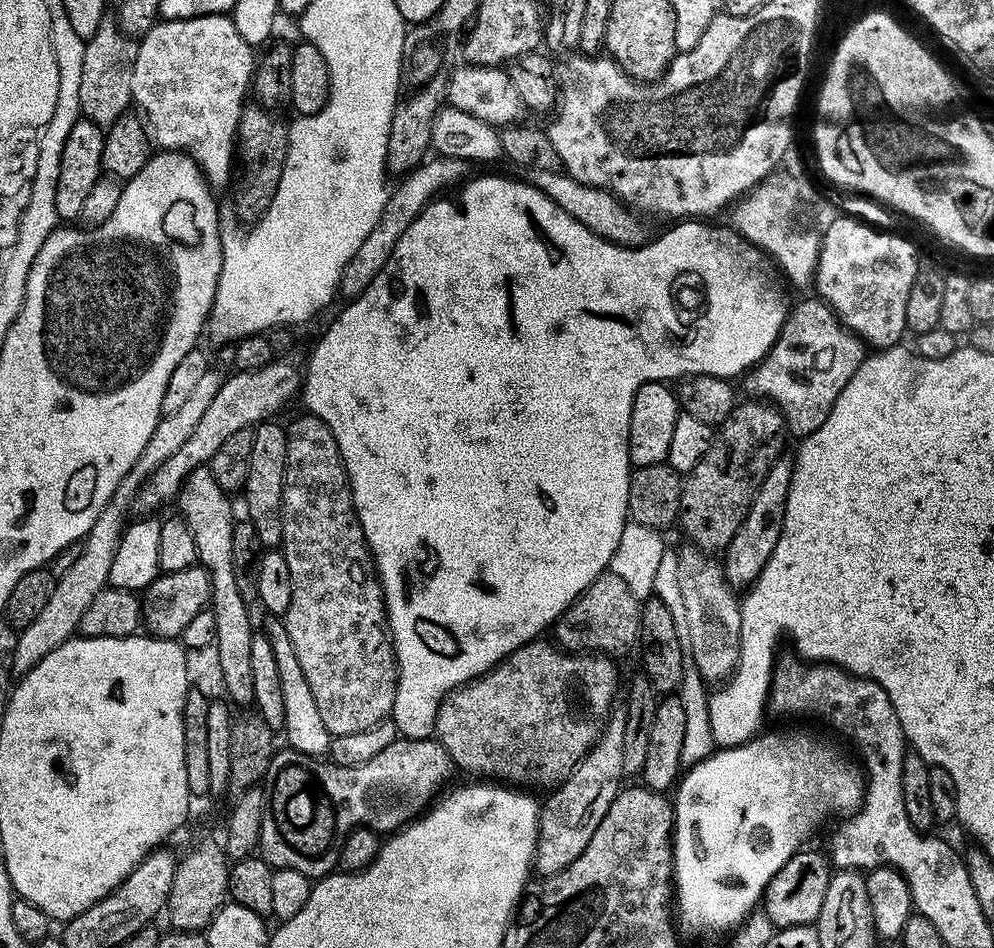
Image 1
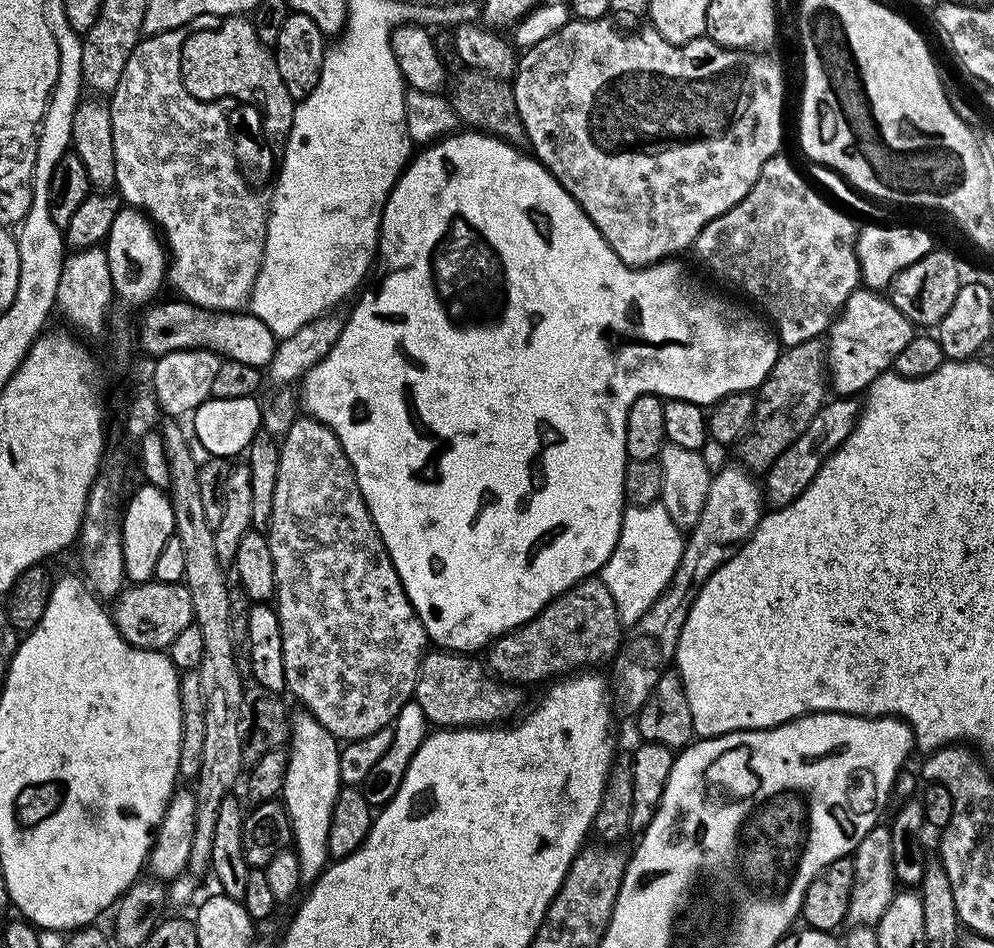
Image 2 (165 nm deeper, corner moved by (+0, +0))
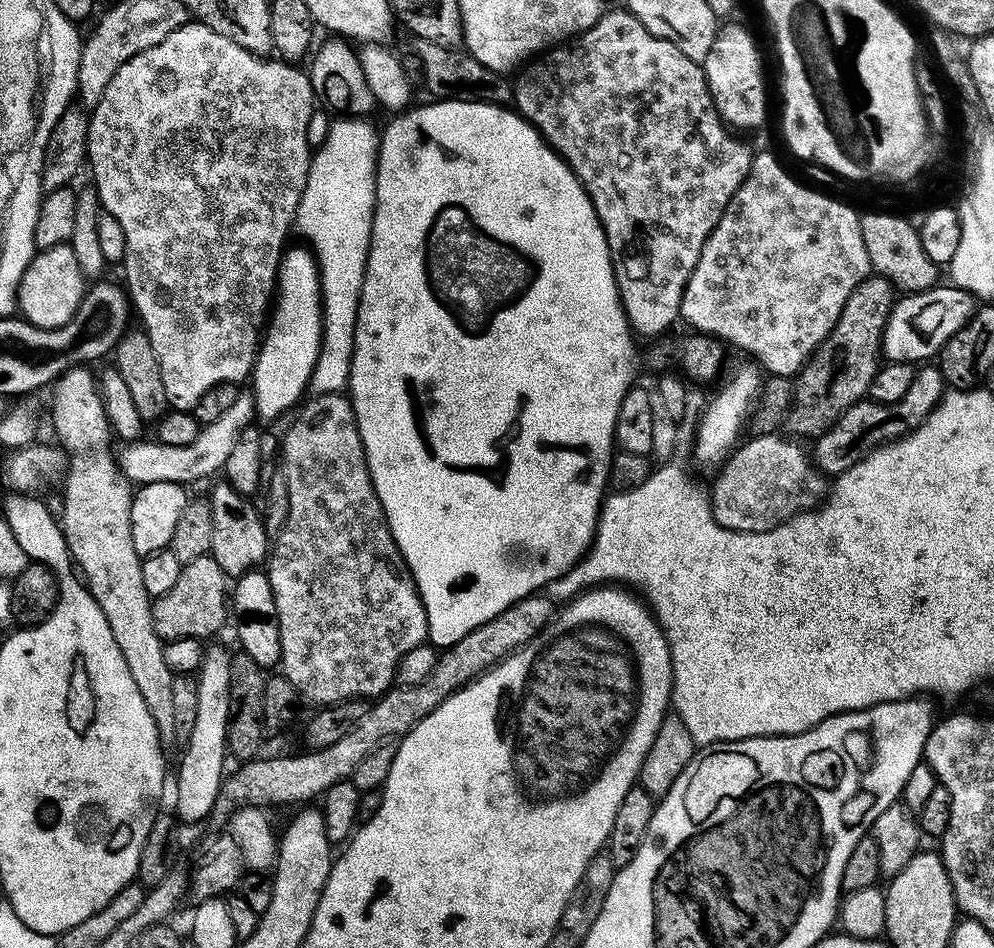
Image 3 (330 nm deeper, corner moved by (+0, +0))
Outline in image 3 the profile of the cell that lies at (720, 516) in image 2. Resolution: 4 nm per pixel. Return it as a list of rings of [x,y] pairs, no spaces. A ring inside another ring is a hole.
[[[749,435],[748,441],[745,439],[743,443],[733,448],[728,459],[719,465],[720,473],[712,484],[712,492],[710,490],[710,511],[718,526],[735,532],[774,530],[774,526],[782,526],[797,512],[807,512],[821,503],[822,497],[830,488],[825,473],[816,467],[806,448],[804,452],[803,446],[800,445],[803,443],[787,435],[784,435],[785,437],[780,435]]]

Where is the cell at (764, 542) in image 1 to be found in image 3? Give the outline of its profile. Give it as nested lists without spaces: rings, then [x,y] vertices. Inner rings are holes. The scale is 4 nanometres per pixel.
[[[920,366],[916,368],[916,377],[910,390],[906,390],[906,394],[898,398],[898,402],[879,404],[865,398],[857,404],[852,404],[836,419],[834,426],[830,426],[822,435],[815,437],[816,449],[811,449],[810,455],[816,467],[829,477],[839,476],[868,455],[871,449],[887,444],[889,440],[899,440],[901,436],[913,432],[935,410],[936,403],[945,391],[944,376],[939,367]]]

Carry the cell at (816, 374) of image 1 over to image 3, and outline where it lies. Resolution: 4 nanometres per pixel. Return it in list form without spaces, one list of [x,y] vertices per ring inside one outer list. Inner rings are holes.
[[[944,283],[934,288],[927,288],[924,292],[901,295],[893,303],[880,339],[885,361],[902,362],[913,366],[931,361],[928,359],[931,356],[932,359],[939,357],[942,346],[946,346],[946,342],[950,342],[950,338],[954,338],[954,334],[958,334],[958,330],[962,330],[966,322],[970,322],[978,307],[976,297],[951,283]]]

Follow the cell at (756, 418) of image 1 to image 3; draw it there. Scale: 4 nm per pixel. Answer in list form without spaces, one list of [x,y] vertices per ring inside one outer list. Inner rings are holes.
[[[875,274],[869,275],[868,279],[863,280],[854,290],[854,294],[850,294],[834,330],[816,347],[815,354],[806,361],[795,377],[792,389],[792,407],[788,409],[786,421],[786,428],[789,428],[787,431],[793,437],[804,438],[800,436],[809,436],[809,438],[815,438],[822,435],[830,426],[834,426],[836,419],[847,408],[867,397],[870,382],[882,360],[880,339],[884,333],[884,327],[893,303],[894,289],[892,283],[885,280],[883,276]]]

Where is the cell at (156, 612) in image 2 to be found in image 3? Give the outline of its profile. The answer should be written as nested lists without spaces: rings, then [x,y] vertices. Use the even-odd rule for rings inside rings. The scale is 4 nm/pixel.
[[[211,554],[202,558],[194,558],[194,562],[181,567],[178,574],[178,582],[166,594],[155,597],[152,602],[152,617],[154,618],[154,630],[158,630],[160,639],[167,642],[178,638],[194,638],[195,640],[207,641],[207,636],[212,636],[224,624],[224,619],[230,616],[230,580],[224,575],[222,566],[214,562]]]

